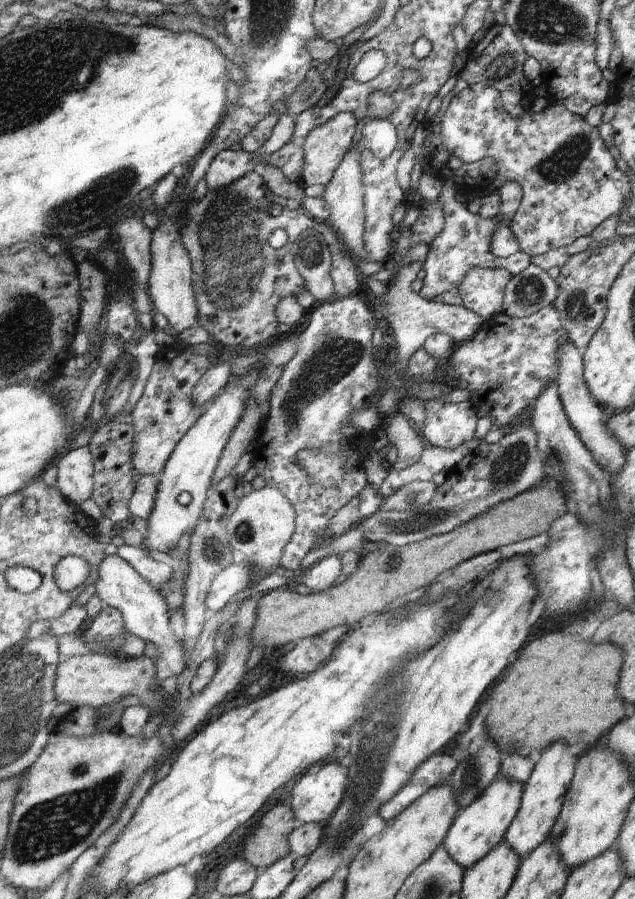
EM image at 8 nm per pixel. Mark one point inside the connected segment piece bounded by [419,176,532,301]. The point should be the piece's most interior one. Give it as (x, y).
(464, 244)

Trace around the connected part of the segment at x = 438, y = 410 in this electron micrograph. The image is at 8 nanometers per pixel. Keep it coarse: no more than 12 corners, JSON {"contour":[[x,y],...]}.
{"contour":[[470,400],[426,403],[421,435],[449,450],[472,442],[479,420]]}

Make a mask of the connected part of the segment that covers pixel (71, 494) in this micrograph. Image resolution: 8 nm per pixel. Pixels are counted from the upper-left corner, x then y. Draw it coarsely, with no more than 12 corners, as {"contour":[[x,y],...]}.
{"contour":[[90,442],[63,452],[57,489],[74,505],[92,498]]}

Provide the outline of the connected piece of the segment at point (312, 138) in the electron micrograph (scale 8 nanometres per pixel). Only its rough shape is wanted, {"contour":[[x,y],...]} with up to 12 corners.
{"contour":[[341,113],[307,137],[303,186],[331,183],[357,118]]}

